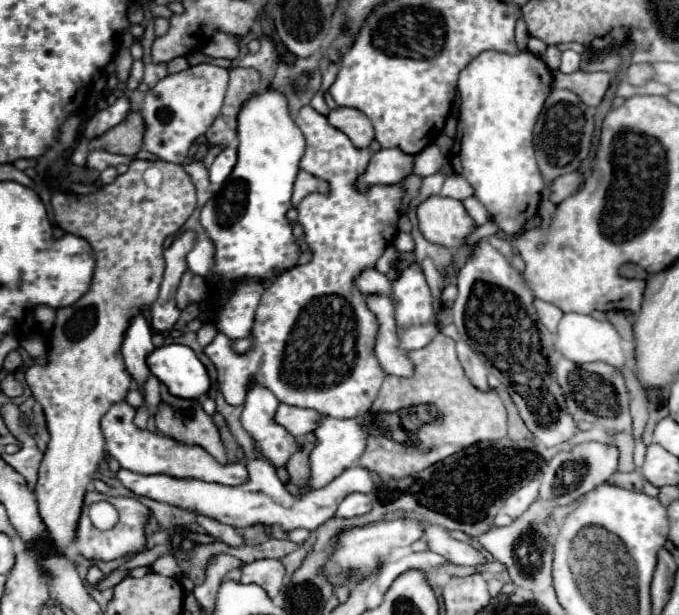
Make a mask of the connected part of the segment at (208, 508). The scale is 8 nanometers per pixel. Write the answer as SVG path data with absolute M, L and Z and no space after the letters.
M262 455L252 459L252 475L248 477L248 481L244 485L236 485L236 487L226 487L220 483L204 483L204 481L196 481L196 479L176 479L176 477L168 477L168 475L138 475L138 473L132 473L126 469L118 471L118 479L126 489L134 491L136 495L164 501L164 503L170 503L170 505L176 505L182 509L198 511L202 515L208 515L208 517L218 519L220 523L228 523L232 527L250 527L256 523L264 523L264 525L280 525L284 531L292 531L296 527L316 529L318 525L322 525L334 517L338 503L346 495L350 495L354 491L358 491L358 493L374 491L374 481L372 481L370 471L366 471L364 467L350 467L342 475L338 475L334 481L330 481L326 487L310 491L300 497L292 497L286 491L284 483L278 479L276 467L272 465L272 461L268 461Z

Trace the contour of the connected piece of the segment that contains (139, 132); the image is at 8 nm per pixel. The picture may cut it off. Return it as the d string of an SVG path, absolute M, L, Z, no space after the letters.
M130 111L130 115L108 133L90 141L90 151L102 149L116 155L136 155L142 149L144 123L140 113Z

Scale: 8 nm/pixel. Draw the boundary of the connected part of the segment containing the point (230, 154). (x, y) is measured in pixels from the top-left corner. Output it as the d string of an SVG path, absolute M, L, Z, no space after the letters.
M230 145L214 159L214 163L210 167L210 181L222 183L232 173L234 165L236 165L236 145Z

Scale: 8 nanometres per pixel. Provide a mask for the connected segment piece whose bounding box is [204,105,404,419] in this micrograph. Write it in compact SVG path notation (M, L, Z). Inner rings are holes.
M310 105L298 111L296 125L302 129L306 137L306 151L300 159L300 169L330 183L330 195L308 195L296 207L298 223L304 229L304 241L308 245L312 259L306 265L296 265L290 271L282 273L276 279L276 283L264 289L260 307L256 311L254 331L252 331L254 347L248 353L244 355L234 353L224 333L218 333L216 339L204 349L204 353L214 363L220 391L226 403L230 405L242 405L246 391L252 383L264 383L278 397L278 401L286 405L314 409L326 417L350 419L370 409L384 379L384 371L380 369L380 363L374 357L376 317L372 317L372 313L366 307L364 295L354 287L352 281L362 269L374 267L376 259L384 253L386 245L392 243L396 235L400 201L404 191L400 185L378 185L364 195L358 193L354 189L354 181L358 173L366 169L372 157L370 149L356 149L342 131L334 129L328 123L328 119L318 115ZM308 303L310 303L310 363L308 363L308 329L306 329Z

